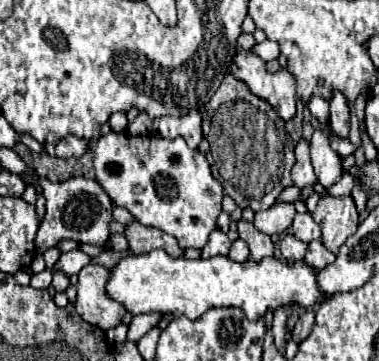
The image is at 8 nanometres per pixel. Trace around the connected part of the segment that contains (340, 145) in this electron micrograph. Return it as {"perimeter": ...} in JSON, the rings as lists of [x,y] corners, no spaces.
{"perimeter":[[[330,138],[332,140],[332,146],[334,146],[334,150],[344,158],[344,156],[350,156],[350,154],[354,154],[356,152],[356,148],[358,146],[354,146],[350,140],[348,140],[348,144],[346,144],[346,140],[342,140],[342,138]]]}

